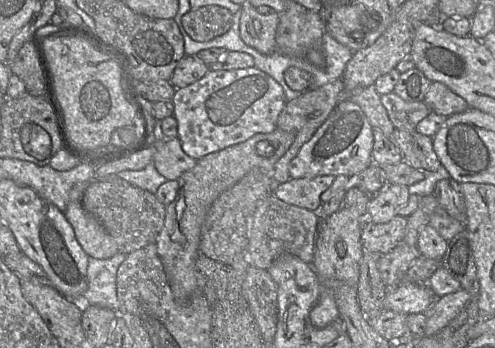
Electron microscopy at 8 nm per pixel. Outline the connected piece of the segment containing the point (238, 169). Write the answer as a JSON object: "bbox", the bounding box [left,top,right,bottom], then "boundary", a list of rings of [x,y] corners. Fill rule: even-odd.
{"bbox":[155,129,294,304],"boundary":[[[281,129],[271,133],[257,133],[242,143],[200,158],[191,170],[184,172],[177,180],[177,196],[166,206],[163,228],[155,243],[177,302],[186,304],[194,293],[199,293],[200,278],[196,260],[201,227],[213,202],[252,169],[262,169],[273,178],[276,162],[288,151],[294,139],[294,133]]]}

